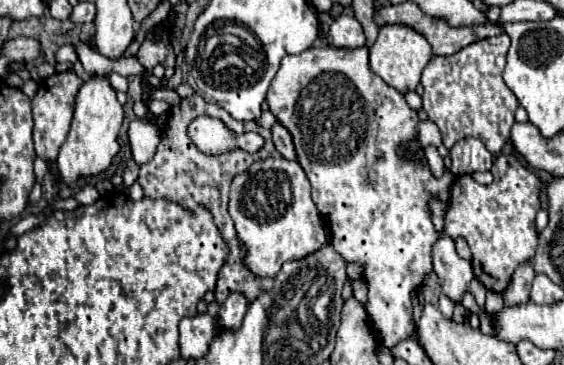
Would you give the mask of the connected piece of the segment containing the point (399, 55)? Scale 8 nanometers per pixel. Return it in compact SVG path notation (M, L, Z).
M384 24L380 26L380 34L376 44L370 48L370 68L378 74L386 84L406 94L420 84L420 76L424 66L432 60L432 46L428 40L410 26L404 24Z

